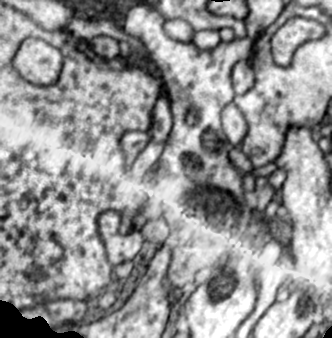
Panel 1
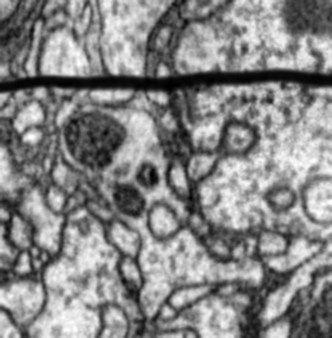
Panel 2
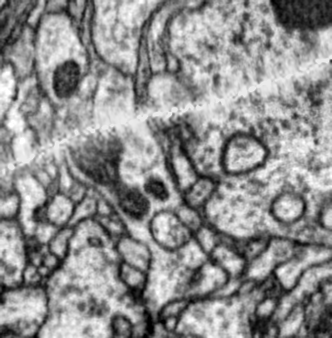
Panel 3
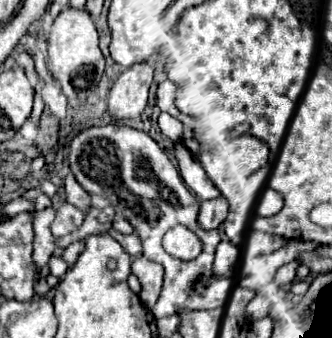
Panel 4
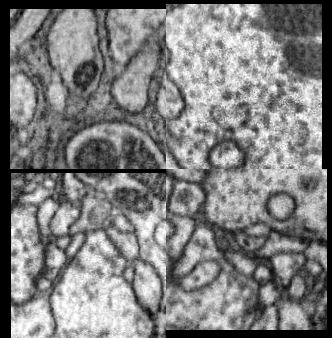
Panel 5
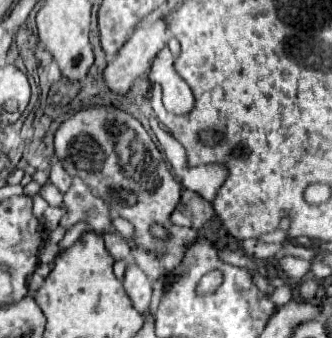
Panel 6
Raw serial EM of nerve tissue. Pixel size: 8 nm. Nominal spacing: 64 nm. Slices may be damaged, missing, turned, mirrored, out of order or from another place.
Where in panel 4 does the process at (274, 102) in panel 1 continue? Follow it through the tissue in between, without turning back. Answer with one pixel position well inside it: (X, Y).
(104, 334)

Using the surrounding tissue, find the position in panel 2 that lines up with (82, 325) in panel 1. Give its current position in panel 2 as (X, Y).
(174, 1)

